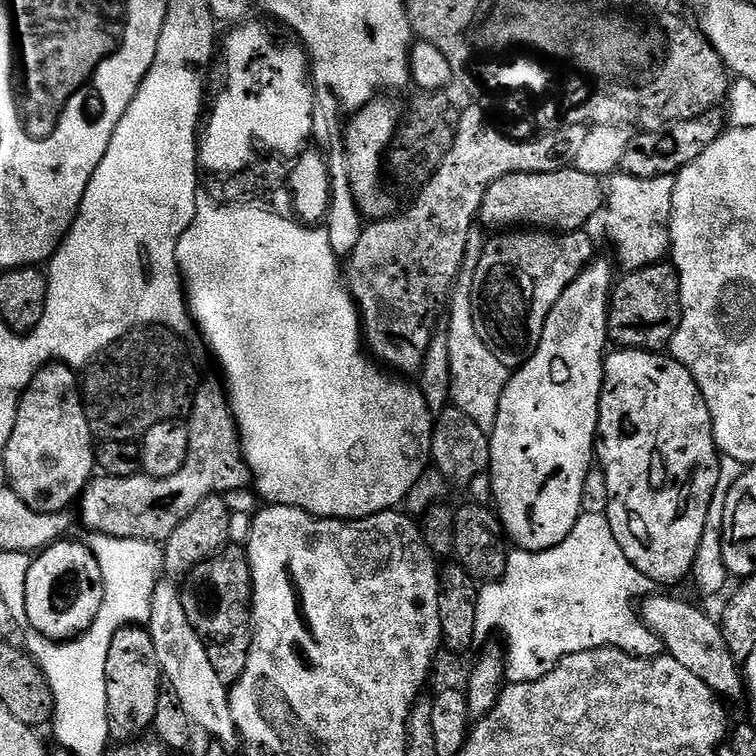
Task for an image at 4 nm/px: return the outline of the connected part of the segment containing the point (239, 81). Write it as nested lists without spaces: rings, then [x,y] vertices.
[[[249,22],[241,23],[228,36],[228,41],[223,41],[222,52],[228,55],[228,81],[224,84],[224,93],[216,100],[216,105],[212,108],[212,117],[207,117],[206,127],[202,132],[202,143],[198,148],[198,164],[201,169],[204,168],[208,172],[236,172],[243,173],[244,160],[252,160],[252,156],[267,157],[267,152],[272,156],[288,156],[294,158],[300,152],[305,151],[309,147],[310,141],[313,139],[314,133],[312,130],[312,122],[318,112],[318,105],[314,99],[314,89],[304,84],[304,59],[302,59],[302,50],[295,44],[279,44],[272,37],[272,32],[268,28],[263,28],[260,24],[248,24]]]

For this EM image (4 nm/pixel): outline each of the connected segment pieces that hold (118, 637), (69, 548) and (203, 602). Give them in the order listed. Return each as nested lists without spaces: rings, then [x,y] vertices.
[[[144,626],[120,628],[110,644],[106,659],[106,706],[111,739],[116,742],[131,742],[141,739],[149,731],[158,710],[158,694],[162,673],[154,642],[149,629]]]
[[[72,539],[49,544],[33,559],[26,579],[26,614],[31,631],[57,641],[69,641],[87,631],[104,601],[98,558],[94,558],[87,543]]]
[[[232,546],[223,554],[217,554],[211,560],[202,562],[193,572],[188,573],[179,591],[186,618],[207,645],[214,670],[220,675],[224,685],[237,684],[246,670],[252,645],[252,567],[248,561],[247,551],[243,547]]]

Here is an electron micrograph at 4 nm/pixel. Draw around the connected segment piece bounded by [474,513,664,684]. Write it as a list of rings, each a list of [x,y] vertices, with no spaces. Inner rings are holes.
[[[581,514],[574,530],[570,530],[570,534],[558,546],[541,552],[508,552],[502,578],[487,581],[478,591],[478,622],[474,622],[476,639],[480,642],[491,641],[492,631],[504,635],[504,675],[508,684],[534,682],[550,674],[550,670],[554,670],[562,658],[595,648],[617,648],[619,652],[645,658],[659,656],[664,652],[664,644],[658,634],[643,624],[637,604],[638,597],[651,595],[655,588],[655,581],[646,578],[633,566],[630,558],[622,554],[622,546],[618,546],[618,538],[614,538],[614,530],[610,530],[607,515]]]

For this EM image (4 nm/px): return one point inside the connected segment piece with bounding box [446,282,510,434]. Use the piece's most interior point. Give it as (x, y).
(478, 380)

